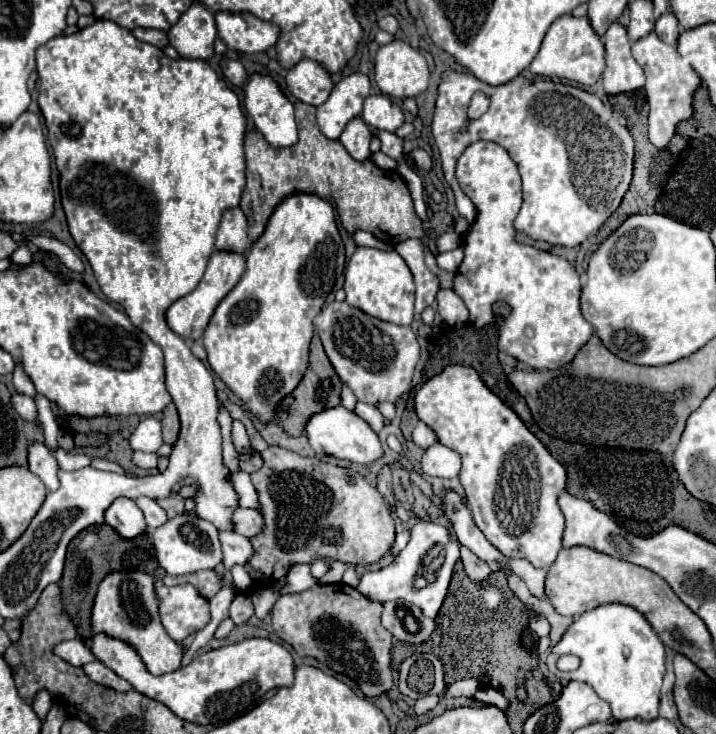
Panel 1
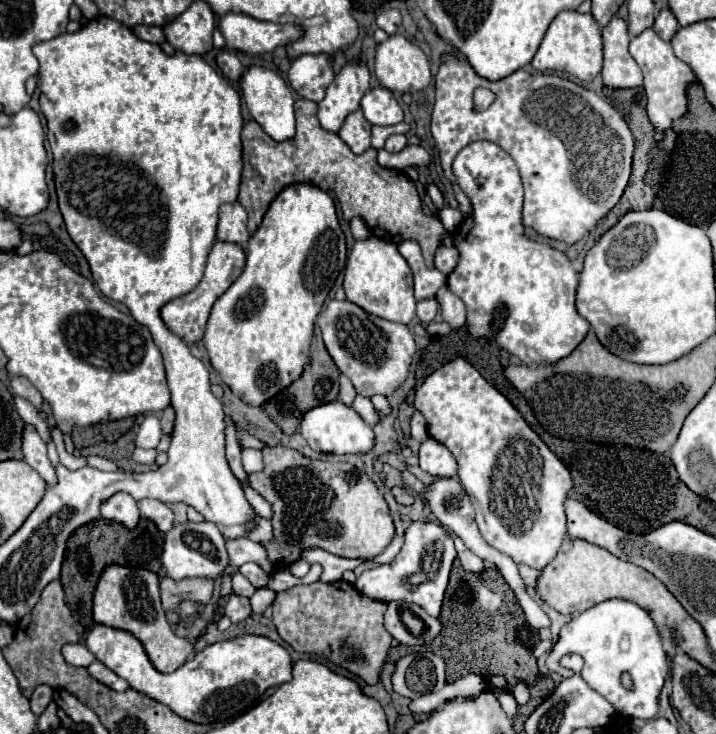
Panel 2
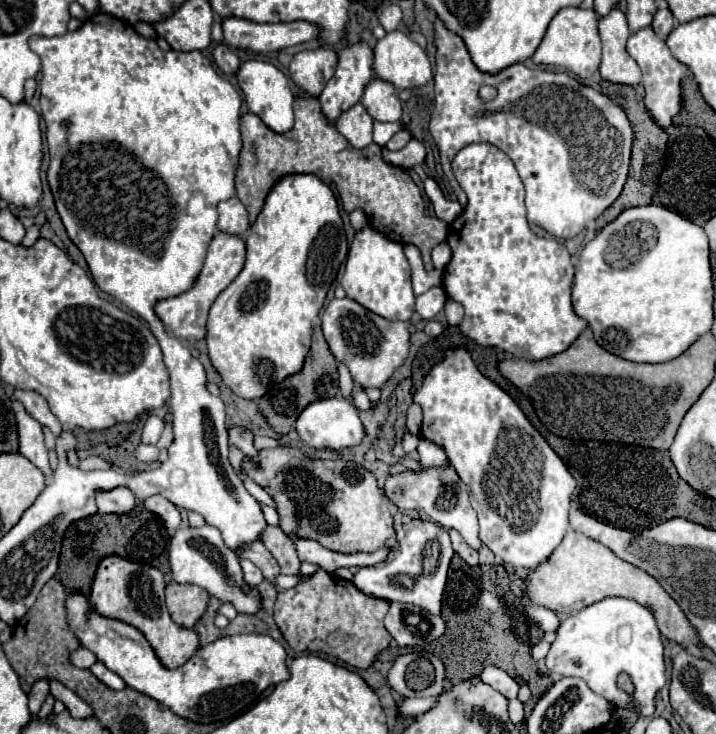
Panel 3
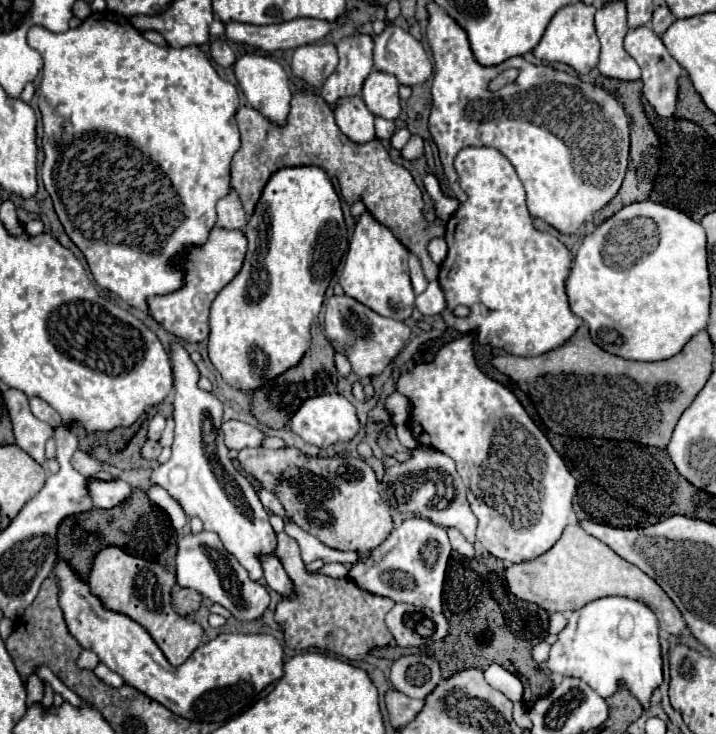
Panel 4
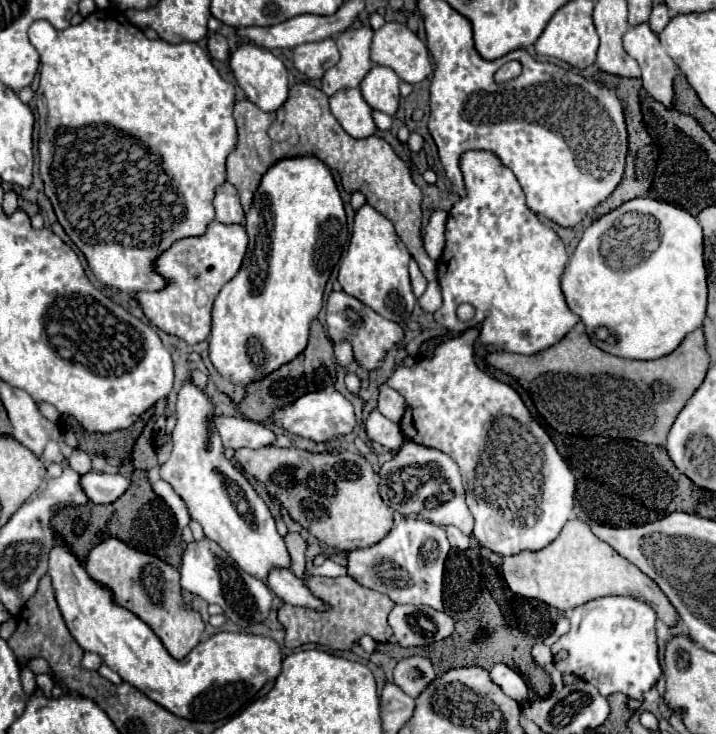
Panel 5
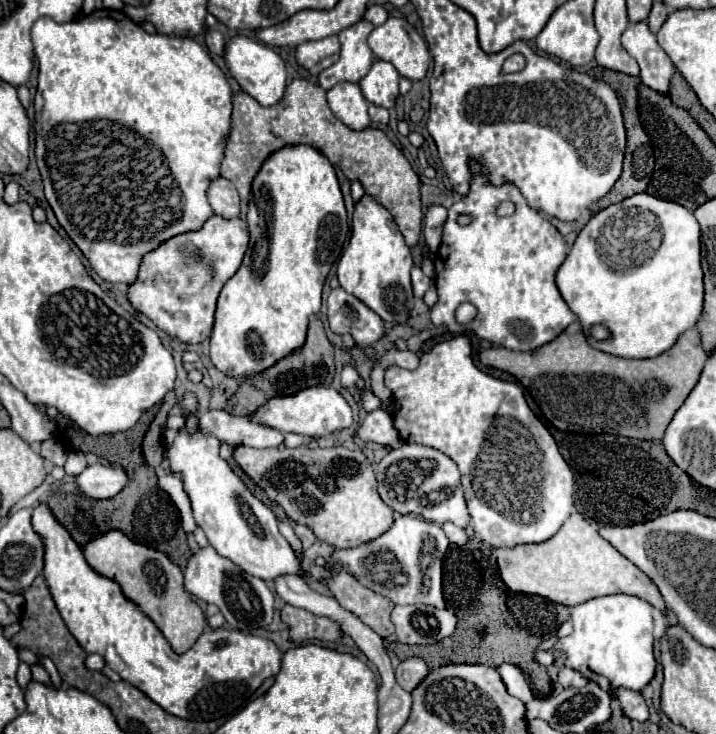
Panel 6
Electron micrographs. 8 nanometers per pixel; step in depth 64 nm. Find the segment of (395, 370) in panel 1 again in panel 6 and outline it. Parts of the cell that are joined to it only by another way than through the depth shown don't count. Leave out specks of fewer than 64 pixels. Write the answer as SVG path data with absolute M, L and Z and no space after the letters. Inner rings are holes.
M334 288L328 296L328 322L332 332L352 334L362 348L370 348L384 334L380 316L342 288Z

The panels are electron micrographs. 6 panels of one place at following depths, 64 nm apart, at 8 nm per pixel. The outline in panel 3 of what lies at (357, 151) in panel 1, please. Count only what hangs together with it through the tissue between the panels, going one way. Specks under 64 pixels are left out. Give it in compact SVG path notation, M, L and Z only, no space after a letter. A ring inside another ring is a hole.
M356 102L352 108L338 116L334 126L354 148L364 148L372 142L372 122L374 120L362 102Z

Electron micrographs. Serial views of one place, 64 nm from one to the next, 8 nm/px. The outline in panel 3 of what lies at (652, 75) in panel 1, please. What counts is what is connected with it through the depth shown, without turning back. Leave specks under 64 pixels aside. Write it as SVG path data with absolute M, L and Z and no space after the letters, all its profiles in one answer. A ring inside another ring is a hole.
M650 26L634 32L626 44L628 54L638 62L642 70L642 86L646 90L646 108L660 126L668 126L672 118L680 112L680 82L686 74L686 66L680 64L668 50L666 42L658 38Z

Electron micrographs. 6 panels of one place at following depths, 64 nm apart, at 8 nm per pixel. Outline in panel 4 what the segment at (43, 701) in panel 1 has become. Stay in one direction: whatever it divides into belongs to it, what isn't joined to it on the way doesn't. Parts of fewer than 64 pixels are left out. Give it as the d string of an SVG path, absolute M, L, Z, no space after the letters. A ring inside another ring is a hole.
M30 674L26 680L26 692L28 692L28 704L40 702L42 700L42 692L44 692L44 684L36 674Z

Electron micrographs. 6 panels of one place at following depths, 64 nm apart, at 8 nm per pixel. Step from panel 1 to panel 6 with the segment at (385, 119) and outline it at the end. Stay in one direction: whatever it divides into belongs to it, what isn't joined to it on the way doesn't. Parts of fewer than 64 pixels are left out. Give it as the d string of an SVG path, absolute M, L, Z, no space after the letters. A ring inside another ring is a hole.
M374 60L368 74L358 84L368 102L384 108L392 108L398 98L398 80L400 74L390 62Z

